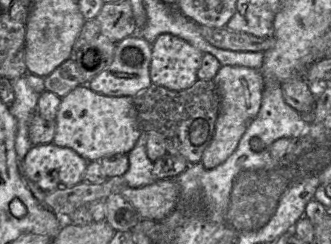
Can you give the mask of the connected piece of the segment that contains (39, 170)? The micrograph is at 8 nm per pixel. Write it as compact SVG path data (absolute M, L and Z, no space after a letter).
M51 142L30 148L21 161L21 174L49 192L81 183L87 164L74 150Z

